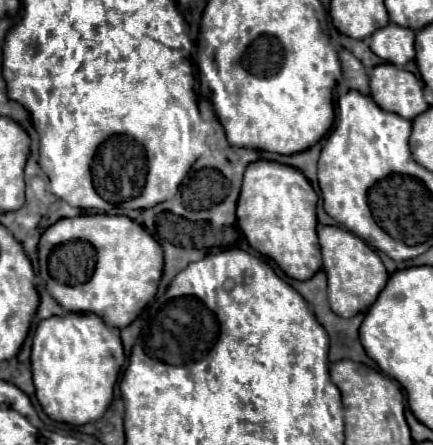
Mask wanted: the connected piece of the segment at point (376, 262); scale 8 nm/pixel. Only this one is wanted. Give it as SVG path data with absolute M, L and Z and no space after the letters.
M318 225L317 234L324 259L324 271L328 275L330 309L340 317L354 317L356 313L366 311L376 301L378 293L388 281L388 271L382 265L378 253L368 247L360 237L342 227Z

